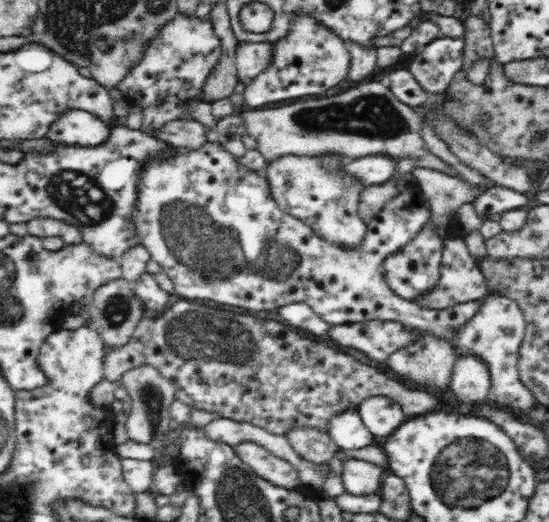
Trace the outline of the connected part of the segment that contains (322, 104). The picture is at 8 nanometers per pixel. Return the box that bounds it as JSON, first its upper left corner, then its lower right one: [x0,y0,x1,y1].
[240,81,455,175]

